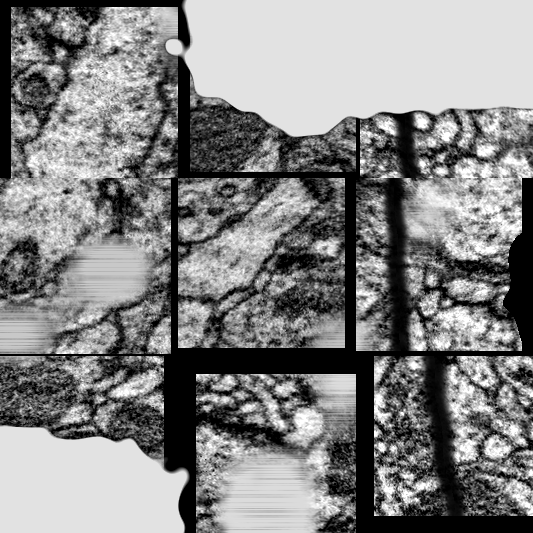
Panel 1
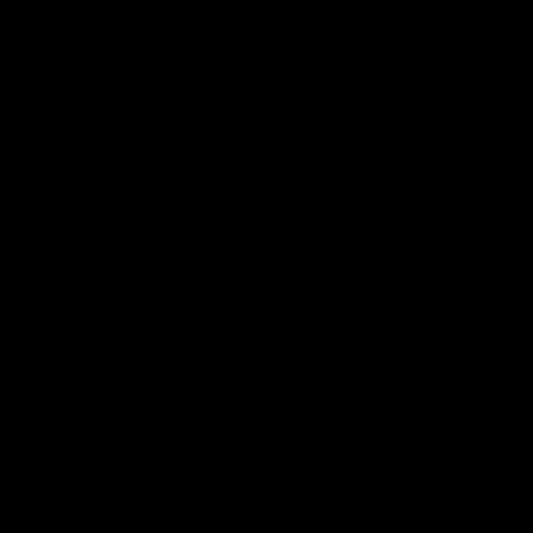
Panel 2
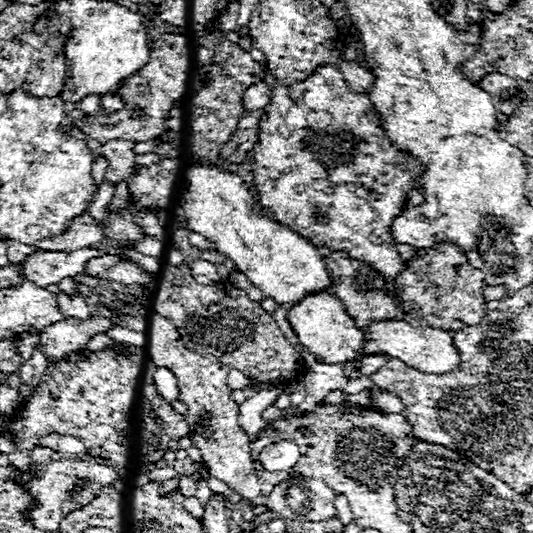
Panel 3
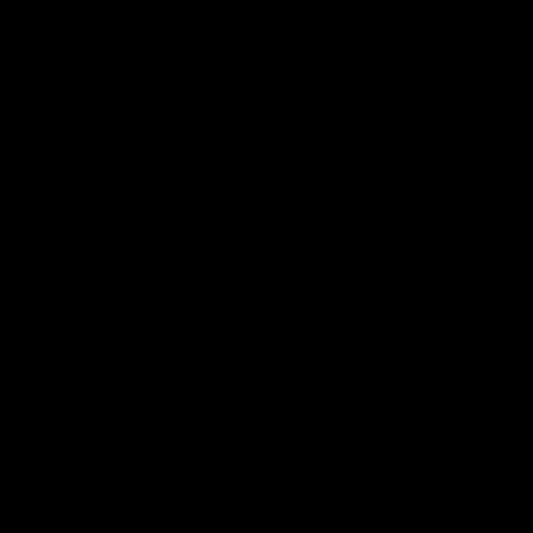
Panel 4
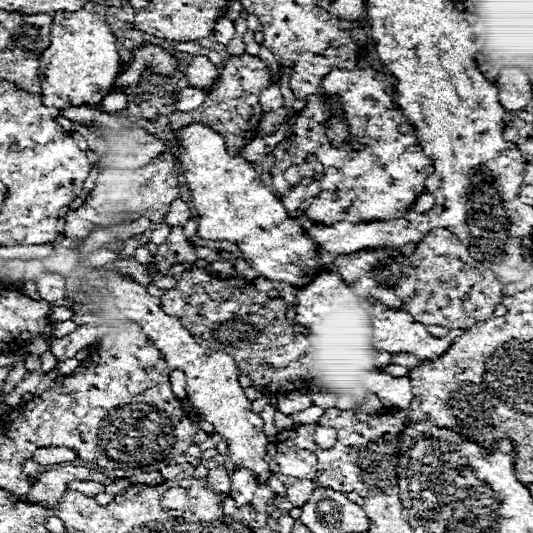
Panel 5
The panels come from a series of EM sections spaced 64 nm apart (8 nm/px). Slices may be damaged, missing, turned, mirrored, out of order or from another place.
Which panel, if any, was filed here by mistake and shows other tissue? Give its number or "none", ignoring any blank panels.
none

